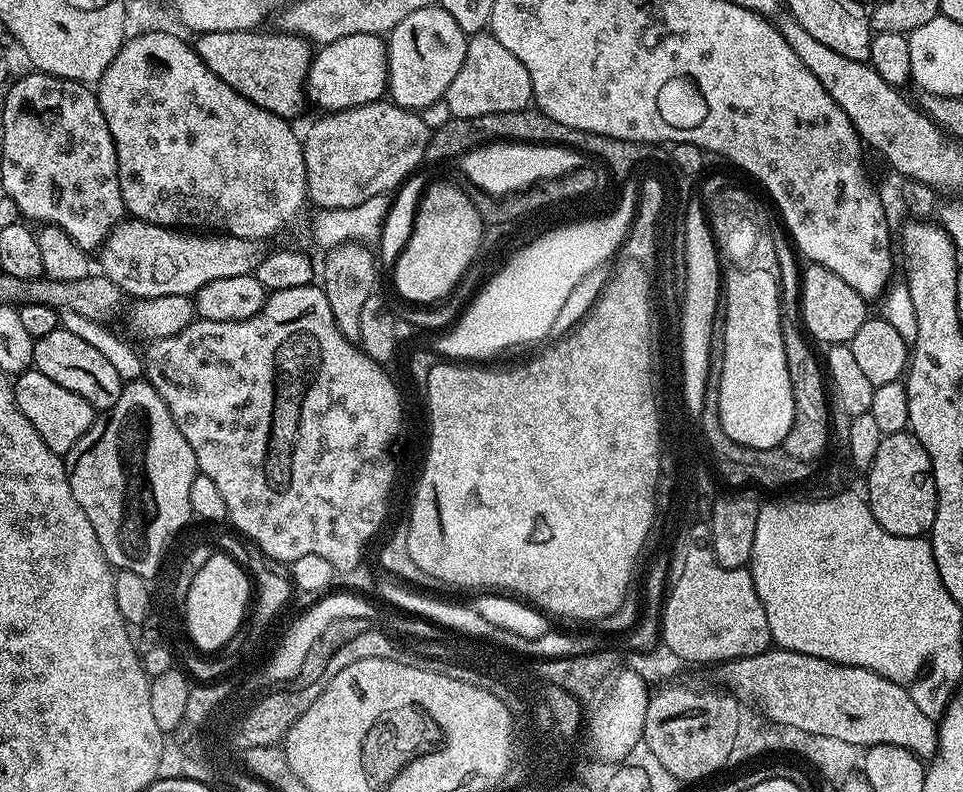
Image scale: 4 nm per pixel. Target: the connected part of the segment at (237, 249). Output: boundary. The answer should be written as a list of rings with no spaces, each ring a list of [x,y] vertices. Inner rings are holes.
[[[126,218],[112,228],[102,243],[98,266],[101,275],[112,280],[127,297],[136,300],[171,294],[189,297],[206,286],[206,282],[253,275],[269,251],[269,243],[262,239],[191,232]]]

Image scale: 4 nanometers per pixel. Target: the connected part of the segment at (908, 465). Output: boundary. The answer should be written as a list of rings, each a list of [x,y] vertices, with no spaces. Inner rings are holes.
[[[911,431],[890,433],[883,437],[872,465],[866,471],[866,499],[874,518],[890,534],[924,536],[931,533],[936,517],[936,483],[932,463],[918,438]]]

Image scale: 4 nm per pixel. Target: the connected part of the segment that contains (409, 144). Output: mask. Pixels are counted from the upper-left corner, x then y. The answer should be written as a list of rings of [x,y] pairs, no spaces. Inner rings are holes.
[[[379,100],[374,103],[364,103],[362,106],[350,107],[344,111],[331,112],[322,116],[322,119],[316,121],[307,132],[304,134],[303,143],[303,161],[306,162],[307,190],[309,201],[317,209],[348,209],[350,206],[360,205],[367,198],[374,198],[380,195],[390,194],[394,192],[394,188],[398,187],[408,177],[410,172],[414,171],[416,166],[422,164],[426,146],[429,144],[431,136],[431,125],[421,117],[421,113],[413,109],[398,107],[390,100]]]

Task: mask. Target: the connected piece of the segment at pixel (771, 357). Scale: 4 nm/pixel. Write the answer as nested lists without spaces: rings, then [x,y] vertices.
[[[738,269],[722,276],[722,331],[724,362],[720,365],[718,415],[725,437],[752,448],[781,447],[794,418],[794,394],[790,386],[790,370],[786,370],[784,335],[780,329],[780,288],[773,269]]]

